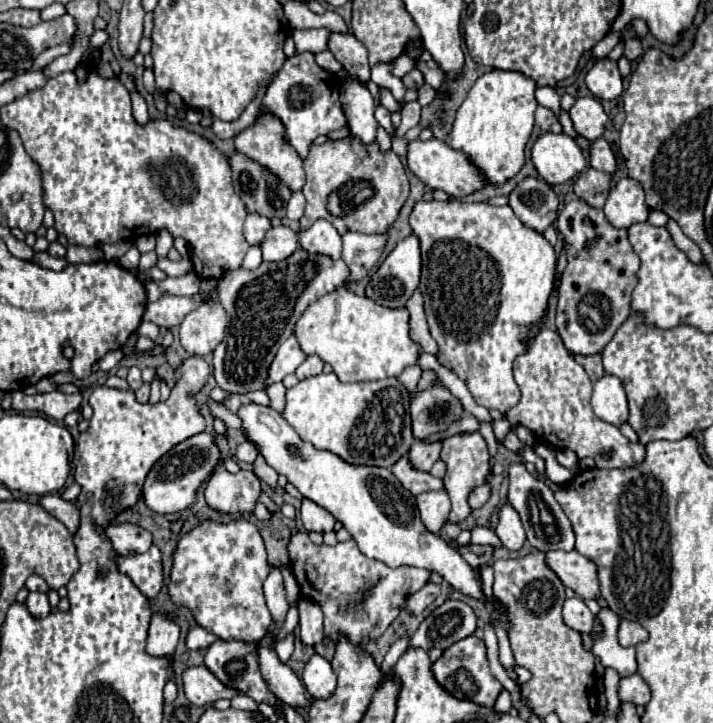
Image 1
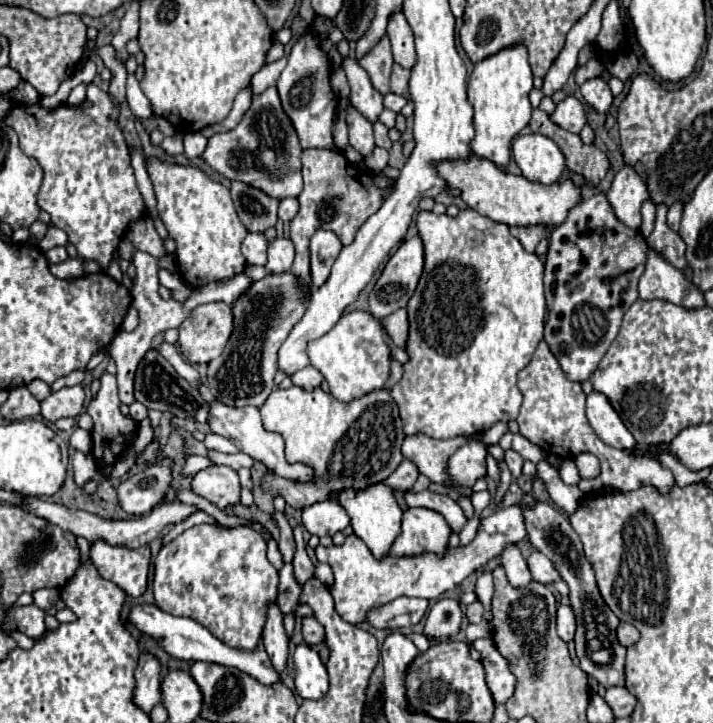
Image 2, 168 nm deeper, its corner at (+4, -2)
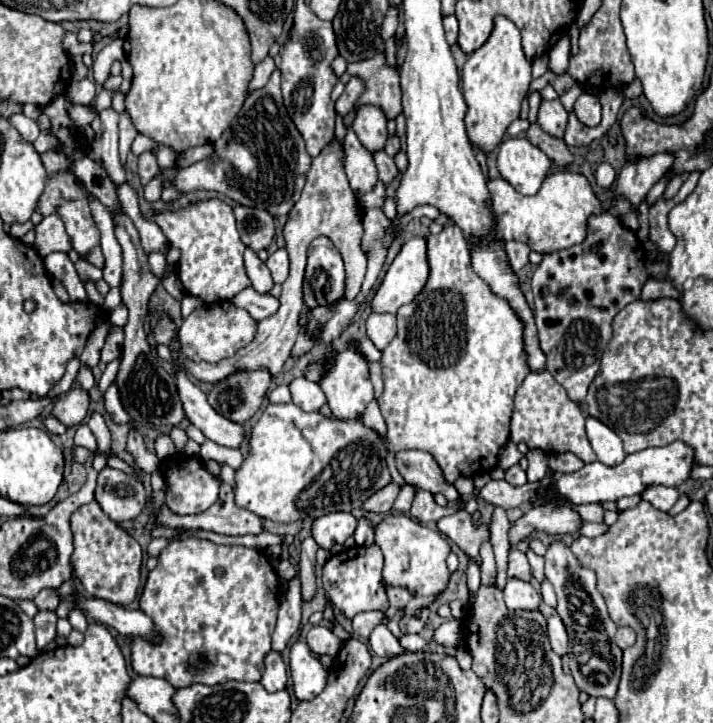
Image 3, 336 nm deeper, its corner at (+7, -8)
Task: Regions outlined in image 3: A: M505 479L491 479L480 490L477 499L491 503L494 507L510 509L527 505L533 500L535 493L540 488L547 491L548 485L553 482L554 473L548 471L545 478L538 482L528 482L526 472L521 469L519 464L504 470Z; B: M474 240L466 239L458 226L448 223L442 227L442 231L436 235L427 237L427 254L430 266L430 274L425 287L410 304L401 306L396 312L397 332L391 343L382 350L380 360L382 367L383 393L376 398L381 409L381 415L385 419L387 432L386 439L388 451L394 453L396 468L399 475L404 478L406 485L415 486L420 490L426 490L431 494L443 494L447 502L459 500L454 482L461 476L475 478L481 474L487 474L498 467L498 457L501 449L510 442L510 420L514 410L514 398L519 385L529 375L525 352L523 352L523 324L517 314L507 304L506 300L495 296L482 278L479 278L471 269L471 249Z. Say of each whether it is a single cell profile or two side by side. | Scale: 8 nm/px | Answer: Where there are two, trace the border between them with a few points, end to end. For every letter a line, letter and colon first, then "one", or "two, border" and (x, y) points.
A: two, border (504, 480), (516, 487), (528, 482)
B: two, border (394, 453), (404, 449), (426, 451), (440, 469), (442, 477), (453, 484)

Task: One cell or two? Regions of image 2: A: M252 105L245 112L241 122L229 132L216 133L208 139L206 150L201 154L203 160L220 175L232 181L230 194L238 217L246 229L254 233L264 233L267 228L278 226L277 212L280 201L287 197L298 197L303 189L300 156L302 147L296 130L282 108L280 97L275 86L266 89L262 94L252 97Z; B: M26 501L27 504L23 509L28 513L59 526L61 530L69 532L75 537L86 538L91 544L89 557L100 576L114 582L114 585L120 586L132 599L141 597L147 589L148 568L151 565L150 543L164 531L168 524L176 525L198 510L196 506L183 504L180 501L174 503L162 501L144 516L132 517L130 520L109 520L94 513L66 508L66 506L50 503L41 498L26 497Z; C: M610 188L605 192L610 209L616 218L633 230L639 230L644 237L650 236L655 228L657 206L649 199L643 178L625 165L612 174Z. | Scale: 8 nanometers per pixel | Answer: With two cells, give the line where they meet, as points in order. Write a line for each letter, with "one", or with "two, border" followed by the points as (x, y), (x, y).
A: two, border (232, 181), (239, 180), (253, 185), (279, 201)
B: two, border (91, 544), (98, 539), (113, 545), (123, 545), (131, 548), (145, 543), (149, 544)
C: two, border (648, 199), (640, 206), (641, 223), (639, 229)

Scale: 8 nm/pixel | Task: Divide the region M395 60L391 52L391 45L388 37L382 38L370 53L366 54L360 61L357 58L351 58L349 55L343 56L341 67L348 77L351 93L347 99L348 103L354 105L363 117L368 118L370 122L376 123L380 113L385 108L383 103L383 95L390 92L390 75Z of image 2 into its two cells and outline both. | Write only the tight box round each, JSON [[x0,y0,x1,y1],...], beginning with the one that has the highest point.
[[359,37,394,95],[341,55,385,123]]

